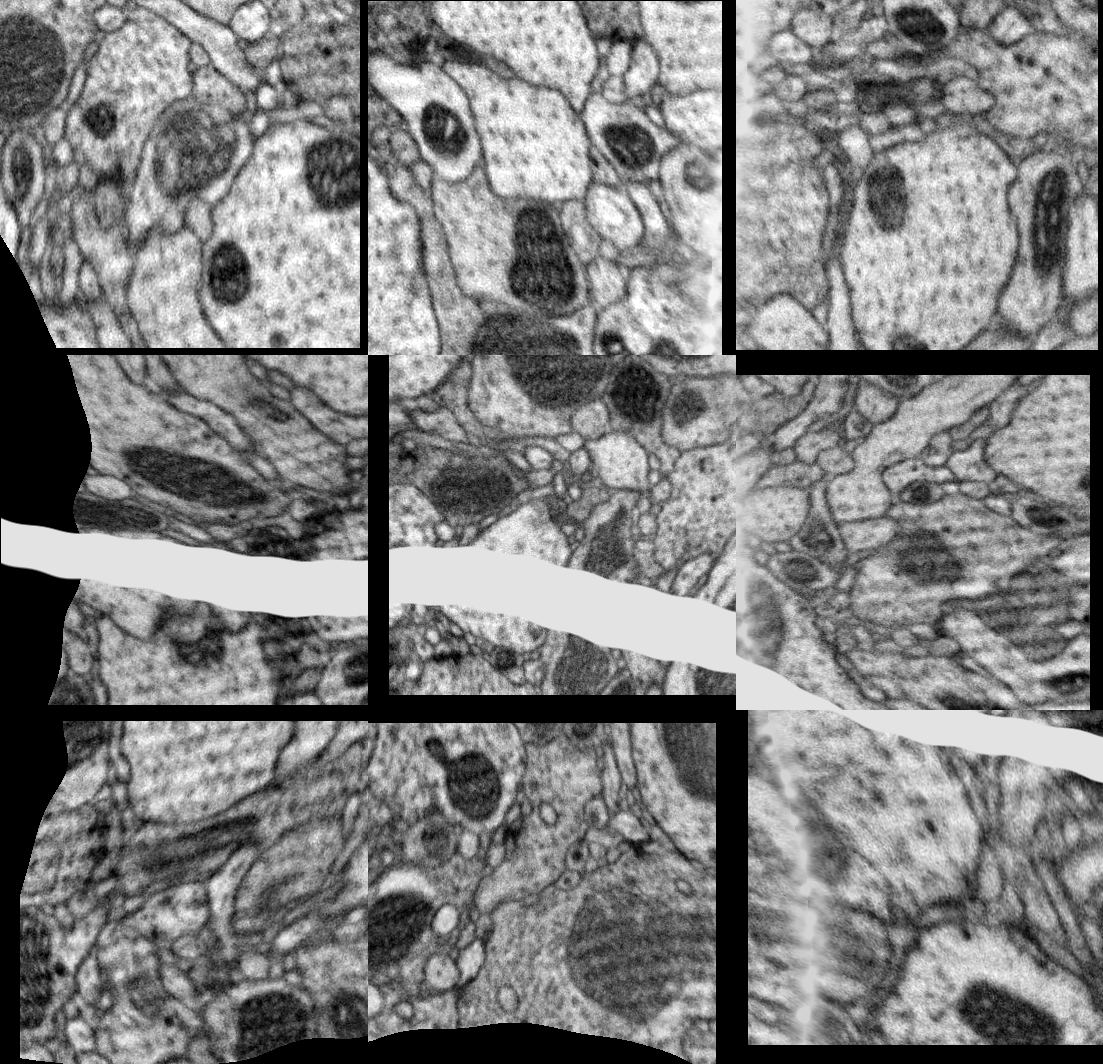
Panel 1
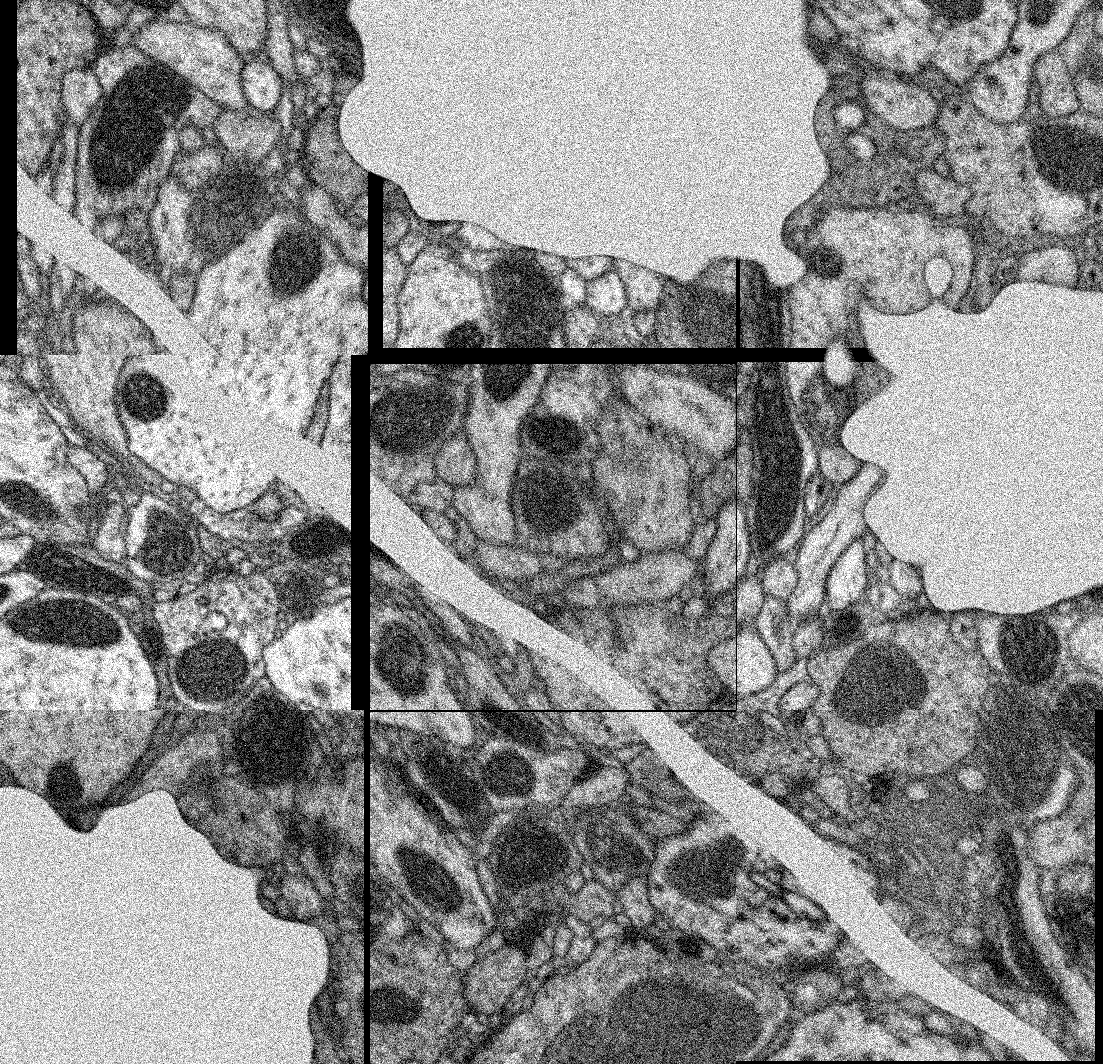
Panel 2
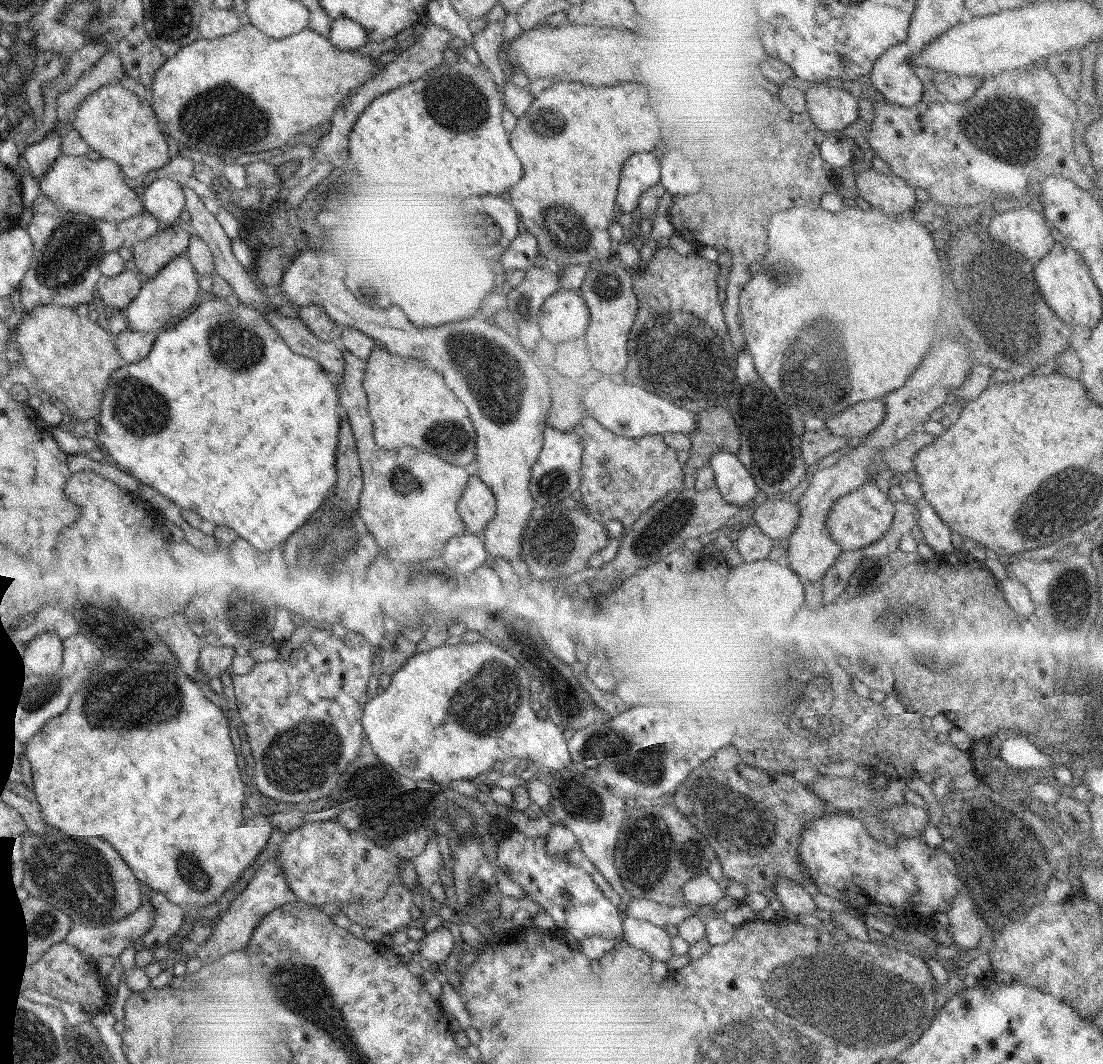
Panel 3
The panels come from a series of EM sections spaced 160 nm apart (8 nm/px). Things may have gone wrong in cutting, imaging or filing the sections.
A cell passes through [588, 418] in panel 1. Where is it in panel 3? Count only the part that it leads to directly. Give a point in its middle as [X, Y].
[478, 507]

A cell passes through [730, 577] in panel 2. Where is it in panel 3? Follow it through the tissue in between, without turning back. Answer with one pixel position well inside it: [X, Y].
[732, 481]

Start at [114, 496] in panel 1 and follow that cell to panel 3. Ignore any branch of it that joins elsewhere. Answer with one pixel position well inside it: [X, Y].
[43, 655]

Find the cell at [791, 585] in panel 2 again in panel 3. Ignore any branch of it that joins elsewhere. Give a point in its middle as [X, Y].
[778, 519]

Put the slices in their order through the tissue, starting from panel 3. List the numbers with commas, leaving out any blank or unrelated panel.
3, 2, 1

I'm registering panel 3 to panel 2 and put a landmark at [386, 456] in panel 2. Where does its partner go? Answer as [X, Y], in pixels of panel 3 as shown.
[417, 524]

